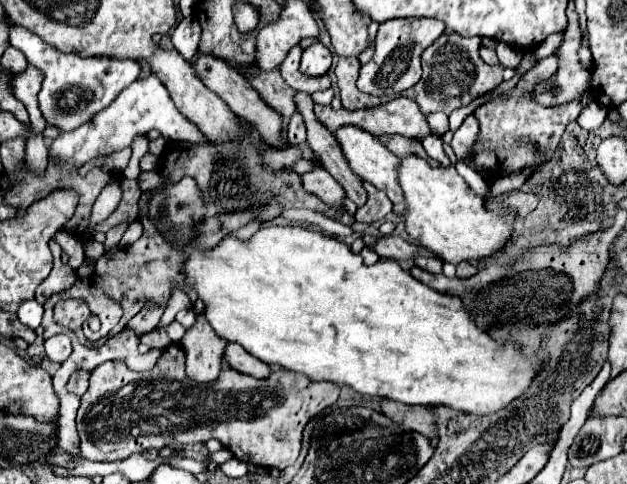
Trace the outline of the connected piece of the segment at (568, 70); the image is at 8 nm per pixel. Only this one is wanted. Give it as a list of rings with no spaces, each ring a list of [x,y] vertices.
[[[575,51],[559,53],[559,69],[547,81],[539,81],[531,93],[533,101],[545,107],[579,99],[589,87],[589,71],[581,67]]]

